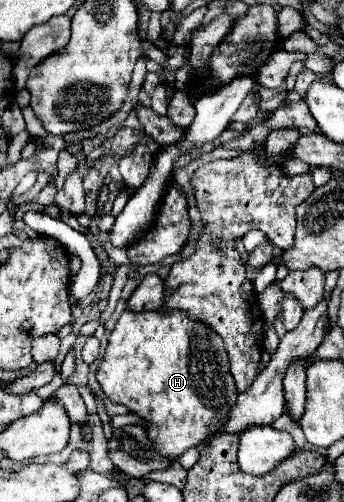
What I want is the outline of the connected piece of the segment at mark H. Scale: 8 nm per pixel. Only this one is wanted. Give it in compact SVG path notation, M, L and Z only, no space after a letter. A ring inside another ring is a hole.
M125 310L109 336L97 380L107 398L125 404L133 414L149 422L147 432L151 440L159 444L161 454L169 460L217 432L237 400L221 336L209 324L193 322L189 314L179 310Z

